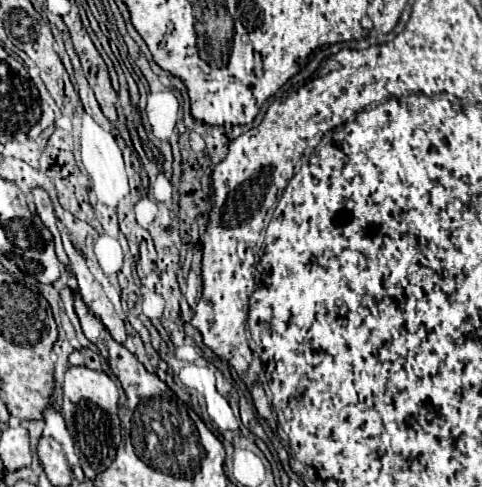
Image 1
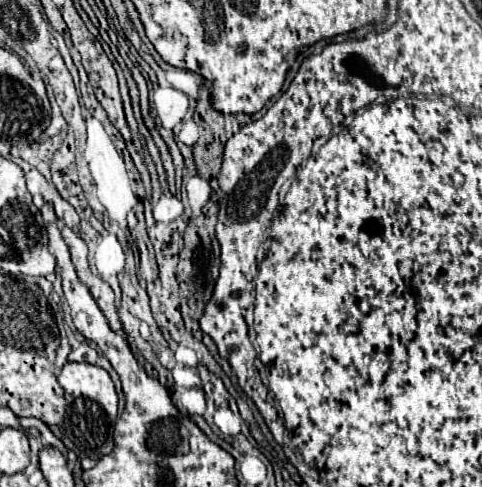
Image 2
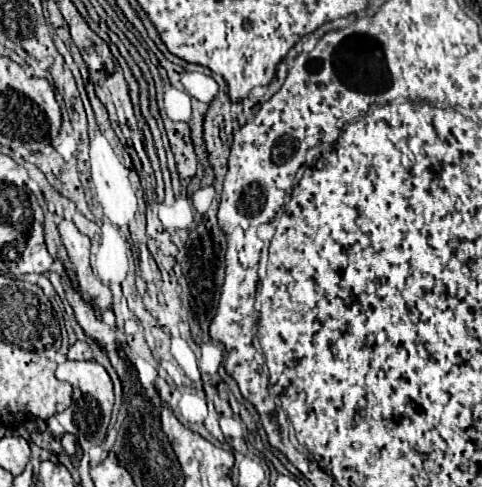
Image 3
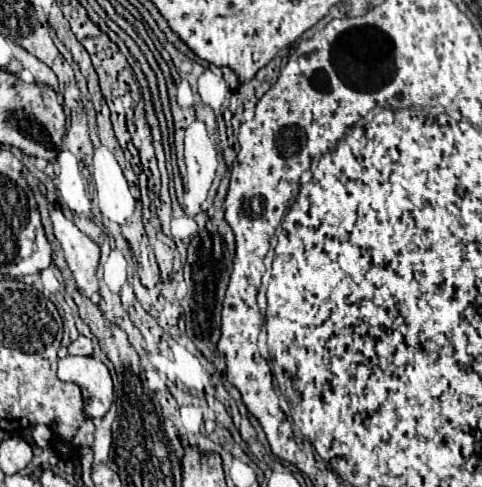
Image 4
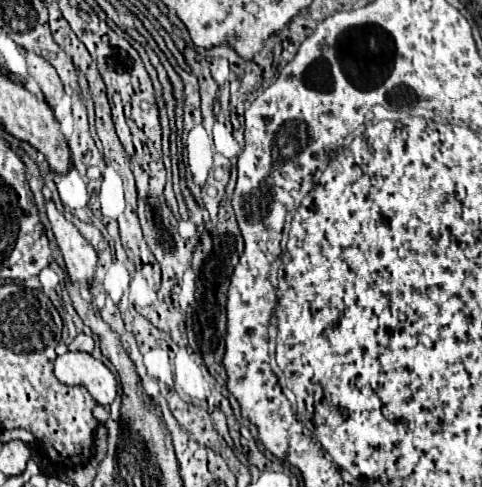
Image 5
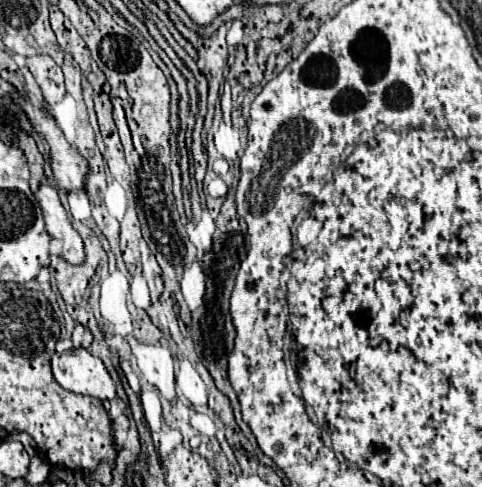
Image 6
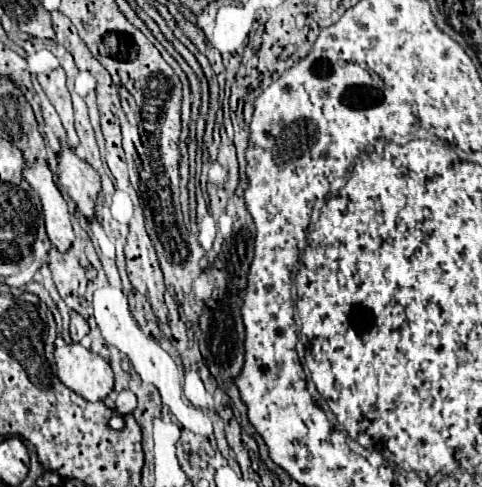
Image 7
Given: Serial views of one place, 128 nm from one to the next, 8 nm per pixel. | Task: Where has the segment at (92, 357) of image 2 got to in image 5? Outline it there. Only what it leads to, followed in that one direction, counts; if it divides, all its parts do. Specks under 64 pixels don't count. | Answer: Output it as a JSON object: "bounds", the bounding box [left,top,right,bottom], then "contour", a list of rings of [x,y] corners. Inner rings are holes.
{"bounds":[68,334,94,352],"contour":[[[78,334],[70,344],[68,344],[68,348],[72,350],[72,352],[92,352],[94,350],[94,340],[92,340],[92,336],[86,336],[86,334]]]}

